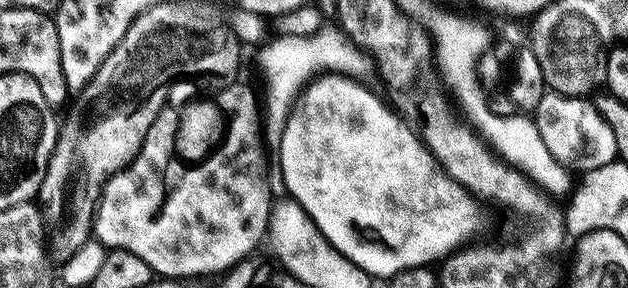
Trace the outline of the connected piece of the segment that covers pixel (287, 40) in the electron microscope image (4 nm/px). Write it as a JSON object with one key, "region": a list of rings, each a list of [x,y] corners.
{"region":[[[325,26],[309,36],[279,35],[275,39],[260,52],[260,72],[264,75],[262,102],[266,107],[264,128],[267,143],[272,146],[279,145],[292,104],[311,80],[325,74],[364,78],[374,68],[367,52],[354,43],[339,26]]]}

